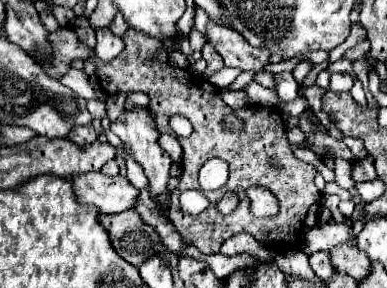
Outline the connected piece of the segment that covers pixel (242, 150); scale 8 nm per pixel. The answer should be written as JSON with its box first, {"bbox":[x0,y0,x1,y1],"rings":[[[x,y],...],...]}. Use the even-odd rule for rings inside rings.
{"bbox":[96,29,322,255],"rings":[[[128,29],[124,37],[126,49],[112,59],[110,63],[102,63],[96,59],[96,75],[100,77],[102,91],[112,95],[132,95],[132,93],[146,93],[150,97],[148,111],[156,123],[156,129],[160,133],[170,133],[178,139],[178,143],[184,149],[182,157],[182,179],[180,185],[170,193],[170,221],[174,227],[186,237],[186,243],[196,245],[204,255],[220,253],[220,247],[226,239],[230,239],[236,233],[250,233],[258,243],[266,247],[278,245],[278,239],[286,239],[286,235],[306,235],[312,227],[318,223],[318,211],[322,205],[322,193],[314,185],[316,167],[310,163],[304,163],[294,157],[288,139],[286,139],[286,125],[282,115],[276,107],[242,107],[238,111],[232,111],[222,99],[218,89],[208,83],[202,77],[192,77],[192,71],[172,67],[168,63],[154,63],[152,55],[162,47],[162,43],[154,37],[146,37],[144,33],[136,33],[134,29]],[[228,113],[236,113],[244,119],[246,129],[244,133],[226,133],[222,127],[222,119]],[[172,115],[182,115],[190,119],[194,131],[190,137],[178,137],[170,125],[168,119]],[[210,157],[220,157],[230,163],[230,177],[228,183],[222,187],[222,191],[202,191],[204,197],[208,197],[210,207],[202,211],[200,215],[186,215],[180,209],[180,193],[186,189],[198,189],[198,171],[202,163]],[[248,187],[266,187],[272,191],[272,195],[278,199],[278,213],[272,217],[258,219],[250,211],[250,201],[246,195]],[[236,191],[242,199],[240,207],[228,215],[220,217],[216,213],[216,201],[226,193]]]}

